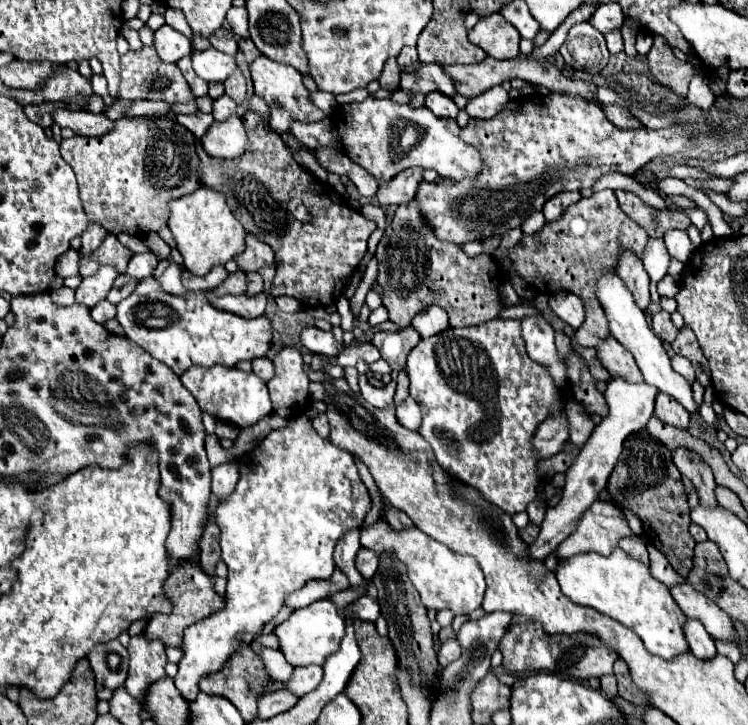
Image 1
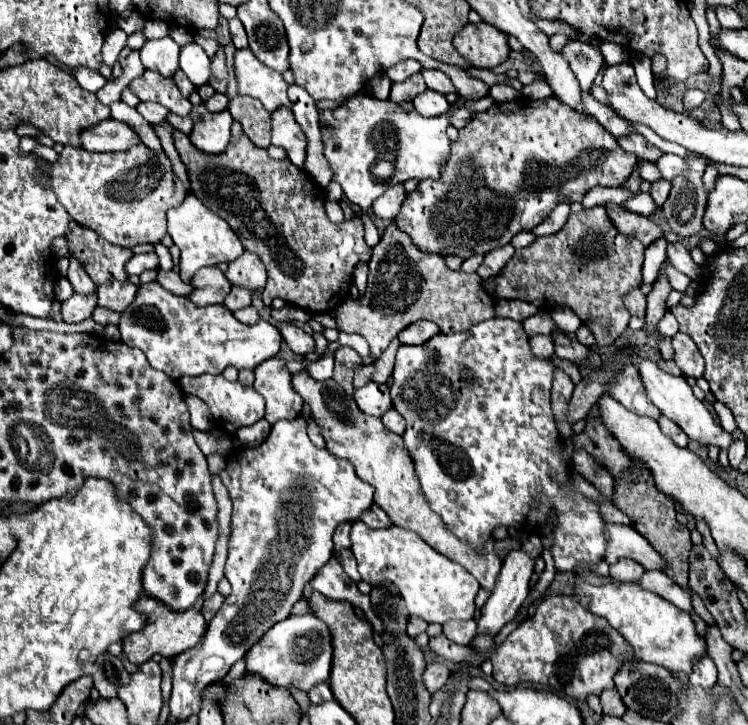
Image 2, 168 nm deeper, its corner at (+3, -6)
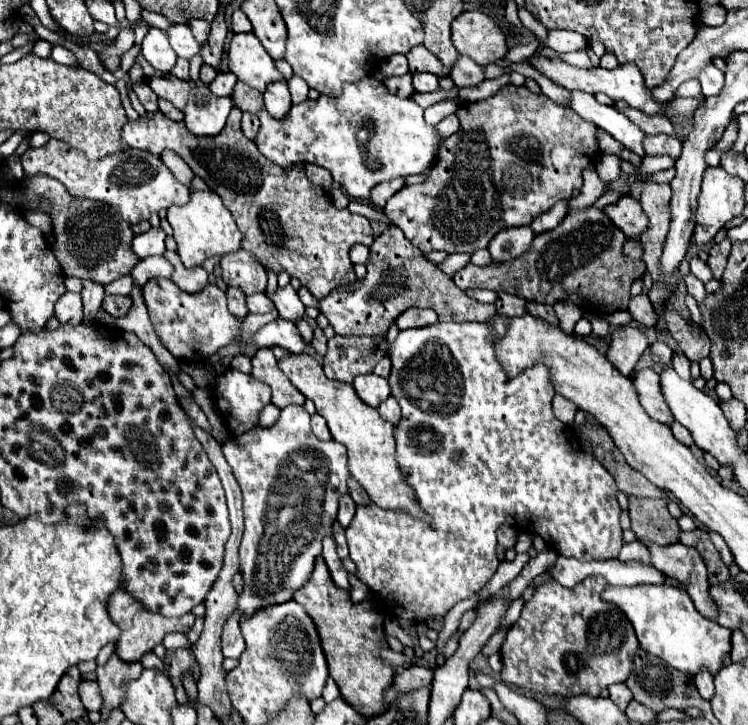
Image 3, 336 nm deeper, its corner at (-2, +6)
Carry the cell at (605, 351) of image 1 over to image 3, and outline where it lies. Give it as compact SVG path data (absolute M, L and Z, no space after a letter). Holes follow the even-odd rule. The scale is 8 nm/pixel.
M645 368L635 374L633 384L637 388L641 406L647 410L647 414L661 424L671 426L673 416L671 416L671 410L667 408L667 402L663 400L663 392L659 388L659 374L651 368Z

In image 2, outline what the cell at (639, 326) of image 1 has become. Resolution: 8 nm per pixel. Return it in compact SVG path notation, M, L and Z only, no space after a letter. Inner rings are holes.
M638 356L636 360L636 368L642 376L642 382L644 382L644 388L648 392L648 398L656 404L656 408L660 408L660 412L664 416L668 416L670 420L674 420L686 434L688 438L692 440L698 440L706 446L710 444L716 444L720 448L728 448L732 444L732 434L726 434L720 426L716 426L712 414L706 410L706 406L692 394L692 388L688 386L686 378L684 376L672 376L672 374L666 374L658 362L654 362L652 358L642 358Z

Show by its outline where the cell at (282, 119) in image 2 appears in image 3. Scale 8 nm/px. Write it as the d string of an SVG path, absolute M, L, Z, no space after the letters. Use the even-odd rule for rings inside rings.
M281 80L281 82L269 84L269 88L263 92L263 102L271 116L285 118L291 108L291 94L289 94L287 82Z

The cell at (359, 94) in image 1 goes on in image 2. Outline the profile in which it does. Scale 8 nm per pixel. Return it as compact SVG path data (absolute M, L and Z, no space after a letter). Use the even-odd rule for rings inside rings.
M250 48L236 50L234 70L238 78L238 92L258 98L268 112L282 106L290 108L288 84L280 72L264 66Z

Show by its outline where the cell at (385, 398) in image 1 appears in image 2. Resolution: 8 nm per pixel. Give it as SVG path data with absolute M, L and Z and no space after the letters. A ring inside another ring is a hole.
M368 382L366 386L354 392L354 400L358 408L370 416L382 416L386 410L392 408L392 400L390 400L390 392L386 384Z

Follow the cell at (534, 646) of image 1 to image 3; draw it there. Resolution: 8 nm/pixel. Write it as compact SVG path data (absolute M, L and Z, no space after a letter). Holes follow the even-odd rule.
M603 576L587 578L575 588L563 588L555 580L547 580L535 588L533 598L525 602L519 620L509 628L505 642L501 646L501 680L515 684L541 694L559 694L559 696L599 696L603 688L615 682L625 682L631 676L633 654L639 648L635 640L635 630L627 624L627 616L615 608L615 604L601 600L601 592L607 586Z

